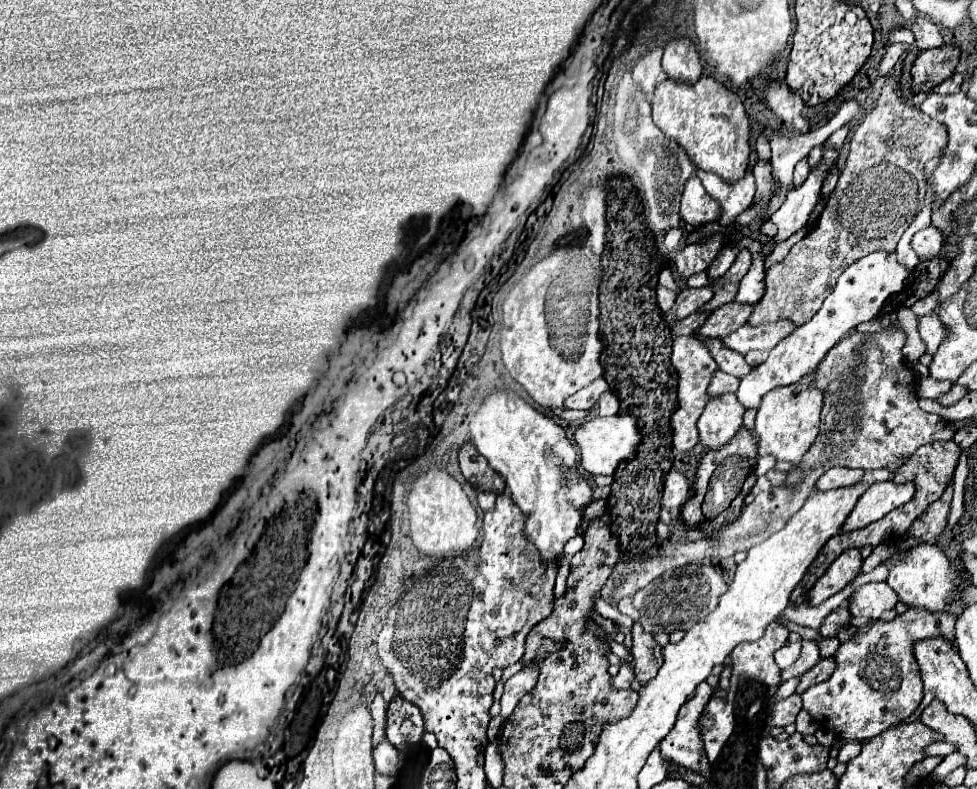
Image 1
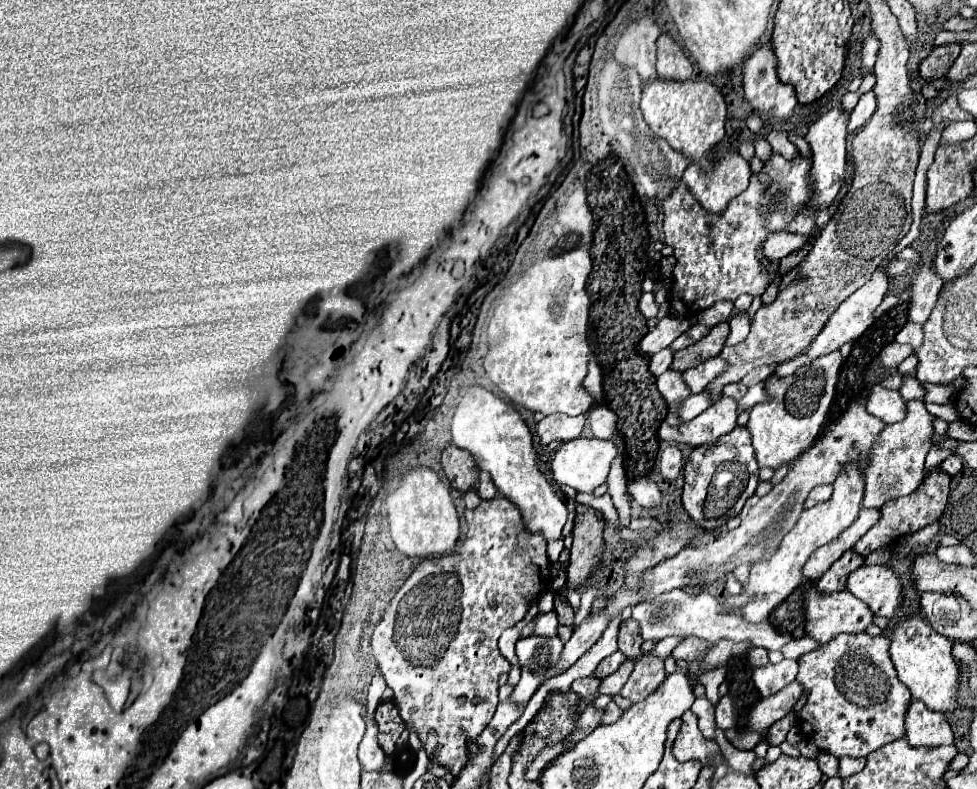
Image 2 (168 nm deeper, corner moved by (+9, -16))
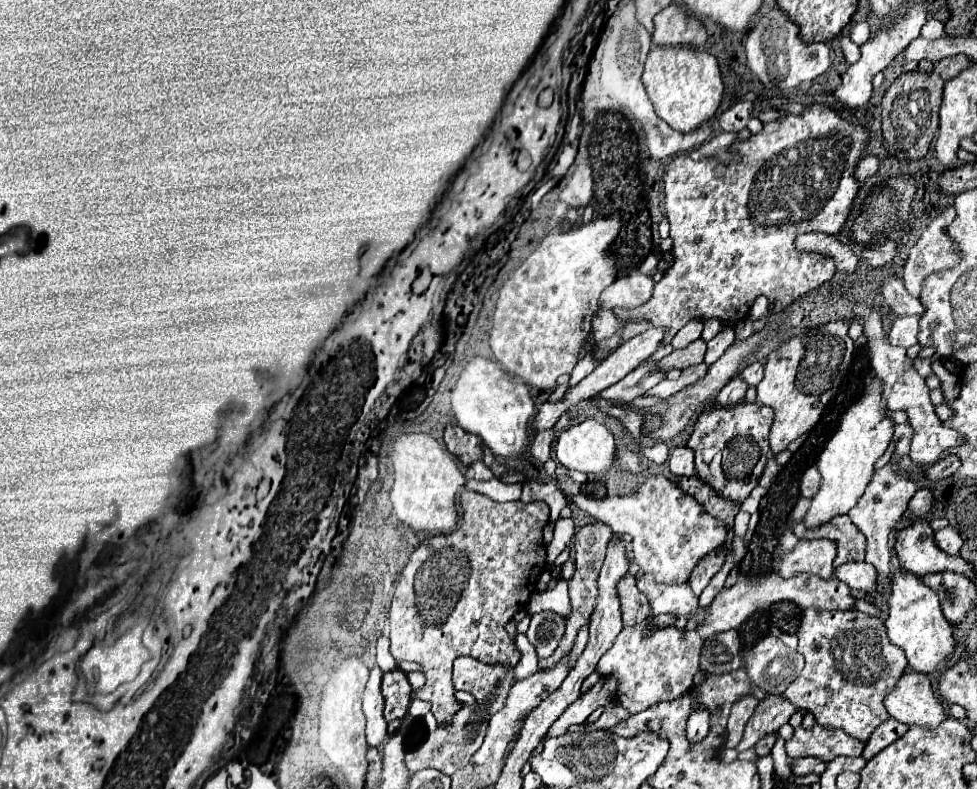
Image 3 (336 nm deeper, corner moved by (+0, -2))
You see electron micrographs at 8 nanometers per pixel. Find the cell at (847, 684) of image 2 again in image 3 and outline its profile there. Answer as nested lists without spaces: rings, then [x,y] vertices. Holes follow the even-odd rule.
[[[810,608],[810,610],[804,610],[796,636],[798,636],[798,652],[806,658],[806,666],[782,696],[790,700],[798,710],[806,710],[814,714],[820,726],[842,728],[854,738],[868,740],[870,734],[884,720],[890,718],[890,714],[886,714],[886,708],[884,708],[884,694],[894,688],[894,682],[898,682],[898,678],[908,666],[904,652],[898,650],[894,644],[890,644],[884,622],[876,616],[868,616],[858,610],[818,612]]]

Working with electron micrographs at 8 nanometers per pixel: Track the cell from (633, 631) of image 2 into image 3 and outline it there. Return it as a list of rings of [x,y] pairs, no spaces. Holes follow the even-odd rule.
[[[630,574],[622,576],[616,586],[618,586],[616,594],[620,598],[620,610],[622,610],[624,626],[634,626],[634,624],[638,624],[650,616],[648,598],[644,598],[644,594],[636,588],[634,576],[630,576]]]

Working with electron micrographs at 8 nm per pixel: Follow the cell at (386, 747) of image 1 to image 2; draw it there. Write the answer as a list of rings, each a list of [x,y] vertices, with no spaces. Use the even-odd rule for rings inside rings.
[[[365,718],[365,722],[367,722],[367,732],[359,744],[359,762],[361,762],[363,770],[377,772],[385,764],[385,754],[383,754],[381,746],[377,744],[377,724],[367,718]]]

